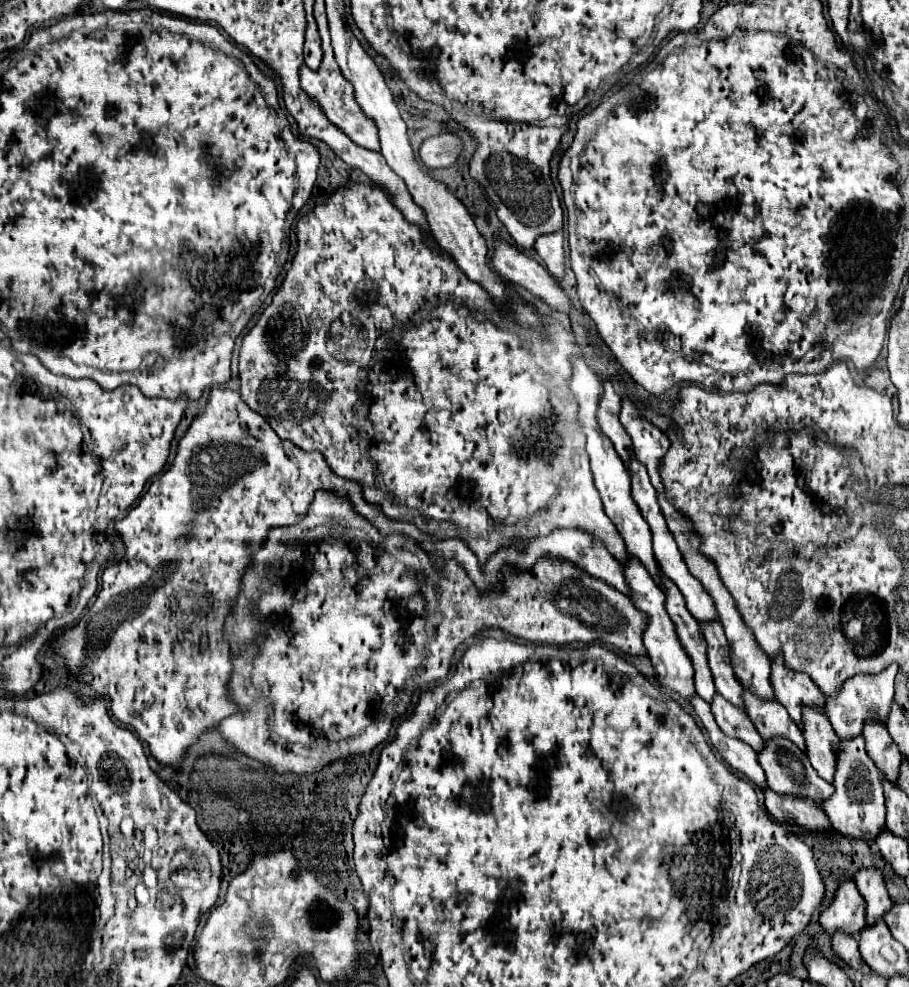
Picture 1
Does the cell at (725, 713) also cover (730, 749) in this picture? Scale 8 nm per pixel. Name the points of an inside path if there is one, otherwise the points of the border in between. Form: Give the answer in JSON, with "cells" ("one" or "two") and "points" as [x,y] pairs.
{"cells":"two","points":[[710,704],[715,721],[721,728],[721,731],[729,737],[736,738],[736,740],[743,740],[744,744],[751,745],[757,752]]}

